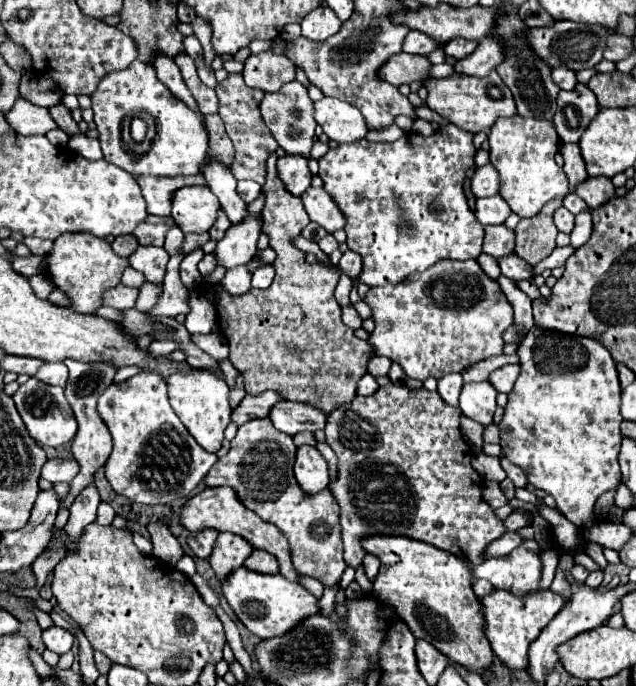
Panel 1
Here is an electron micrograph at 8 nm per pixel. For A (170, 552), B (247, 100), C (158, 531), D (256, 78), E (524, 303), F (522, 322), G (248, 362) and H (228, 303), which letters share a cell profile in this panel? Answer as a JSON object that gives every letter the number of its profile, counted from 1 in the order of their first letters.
{"A":1,"B":2,"C":1,"D":3,"E":4,"F":4,"G":5,"H":5}

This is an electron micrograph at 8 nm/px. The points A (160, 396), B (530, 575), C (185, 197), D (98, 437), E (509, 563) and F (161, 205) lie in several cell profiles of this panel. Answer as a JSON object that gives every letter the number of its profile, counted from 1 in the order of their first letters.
{"A":1,"B":2,"C":3,"D":4,"E":2,"F":5}

